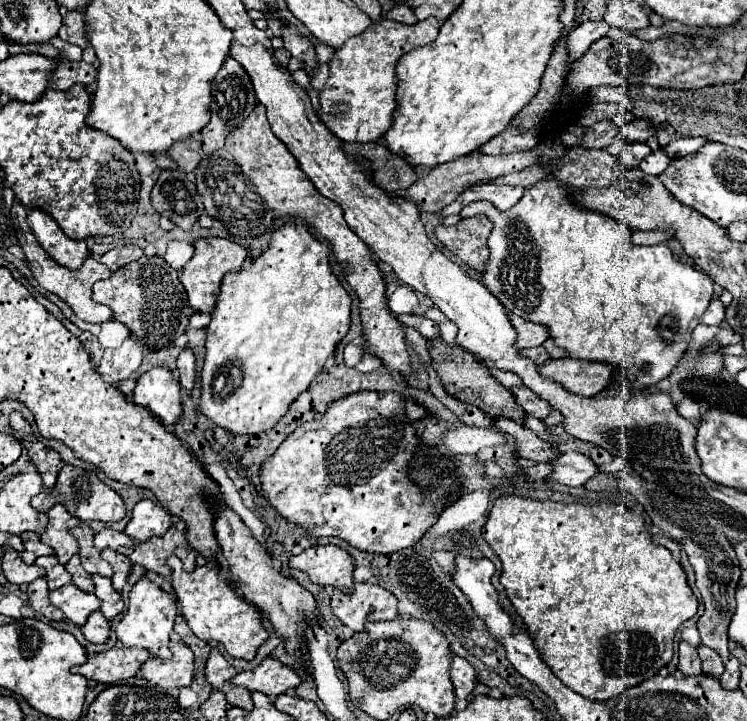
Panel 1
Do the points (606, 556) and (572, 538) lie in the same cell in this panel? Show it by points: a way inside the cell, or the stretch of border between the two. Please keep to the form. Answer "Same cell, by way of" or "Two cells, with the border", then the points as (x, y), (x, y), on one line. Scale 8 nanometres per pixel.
Same cell, by way of (605, 548)

